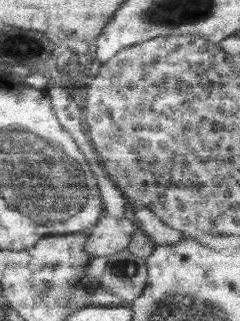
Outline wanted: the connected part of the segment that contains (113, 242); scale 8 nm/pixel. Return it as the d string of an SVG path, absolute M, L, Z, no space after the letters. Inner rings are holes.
M106 213L98 226L90 230L86 249L92 254L92 258L97 256L109 258L126 251L134 241L134 234L139 228L140 225L135 219Z

